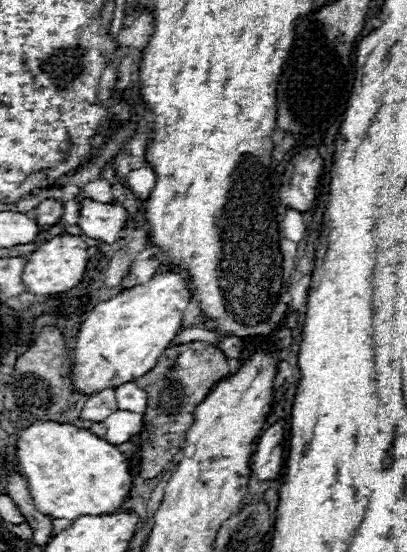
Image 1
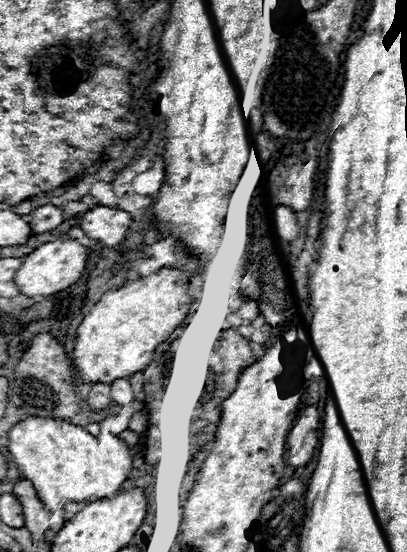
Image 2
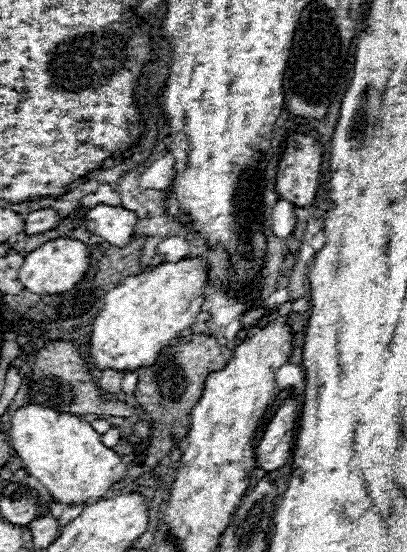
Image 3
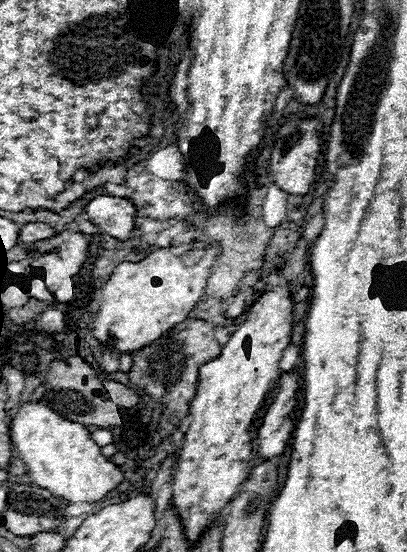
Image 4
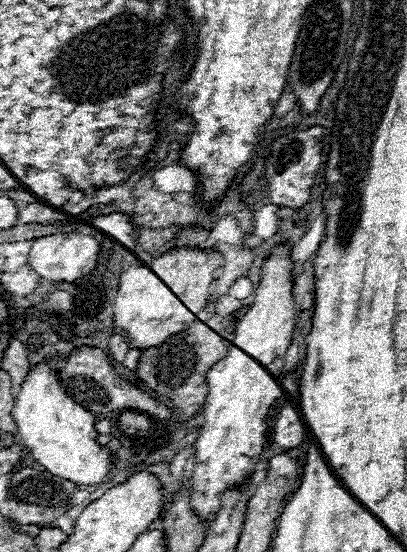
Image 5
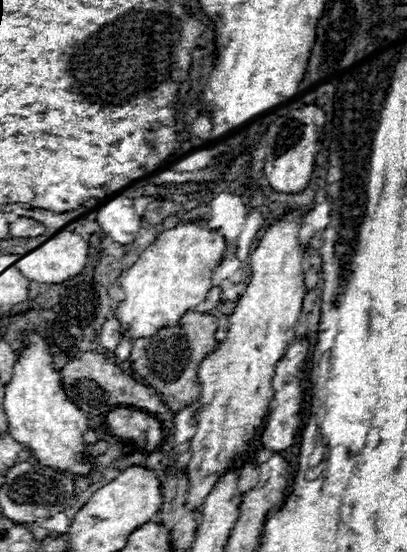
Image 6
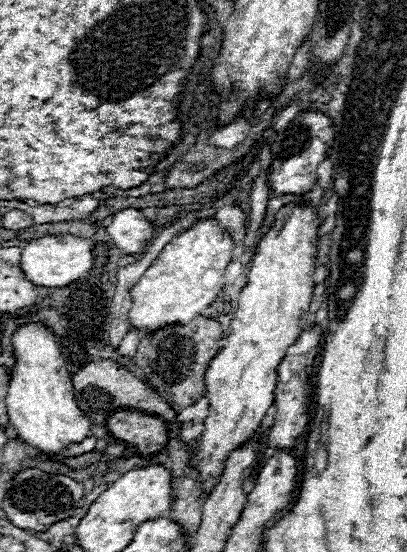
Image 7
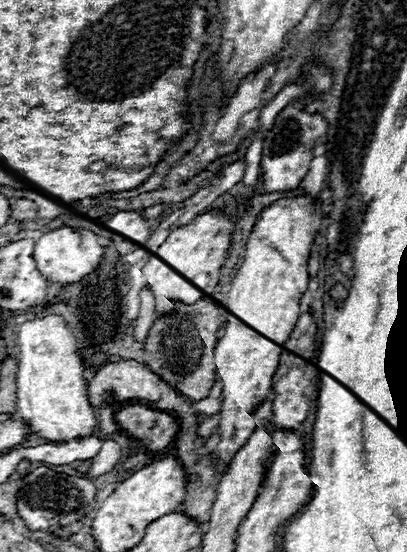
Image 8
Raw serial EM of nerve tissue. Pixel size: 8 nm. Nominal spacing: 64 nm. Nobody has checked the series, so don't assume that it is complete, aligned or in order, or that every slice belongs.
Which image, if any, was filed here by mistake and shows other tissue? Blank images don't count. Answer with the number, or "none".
none

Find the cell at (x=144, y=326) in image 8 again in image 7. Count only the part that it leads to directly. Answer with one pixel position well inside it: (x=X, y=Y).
(x=128, y=348)

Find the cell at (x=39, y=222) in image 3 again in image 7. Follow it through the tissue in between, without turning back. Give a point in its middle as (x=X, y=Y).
(x=17, y=220)

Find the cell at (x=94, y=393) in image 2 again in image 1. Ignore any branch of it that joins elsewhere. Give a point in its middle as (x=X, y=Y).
(x=99, y=408)

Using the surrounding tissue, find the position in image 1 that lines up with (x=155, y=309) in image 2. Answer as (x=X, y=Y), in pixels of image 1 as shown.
(x=162, y=309)

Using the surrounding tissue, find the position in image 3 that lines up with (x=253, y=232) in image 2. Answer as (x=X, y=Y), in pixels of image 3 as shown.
(x=232, y=229)

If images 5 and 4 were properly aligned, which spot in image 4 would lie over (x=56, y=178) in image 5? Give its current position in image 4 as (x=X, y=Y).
(x=62, y=160)

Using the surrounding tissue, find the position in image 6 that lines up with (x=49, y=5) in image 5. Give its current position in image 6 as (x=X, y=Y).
(x=59, y=5)

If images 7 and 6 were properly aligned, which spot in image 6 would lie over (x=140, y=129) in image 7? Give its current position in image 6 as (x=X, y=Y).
(x=145, y=138)

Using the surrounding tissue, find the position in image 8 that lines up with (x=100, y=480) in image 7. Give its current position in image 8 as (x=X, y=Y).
(x=108, y=480)

